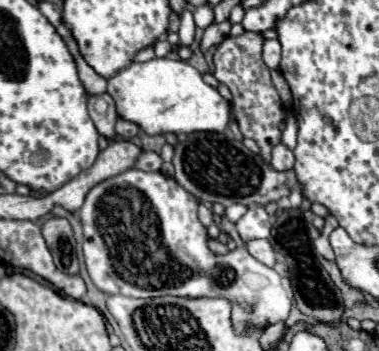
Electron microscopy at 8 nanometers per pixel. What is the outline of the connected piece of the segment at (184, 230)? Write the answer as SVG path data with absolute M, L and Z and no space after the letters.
M133 167L95 185L79 209L79 219L83 223L85 235L85 265L95 287L103 287L101 291L107 295L119 293L127 297L225 297L233 303L233 325L237 331L243 331L247 321L261 327L285 321L293 303L289 291L281 283L281 277L271 267L253 259L243 245L235 251L229 251L225 257L213 255L207 249L207 231L197 219L197 207L199 201L189 195L173 177L163 175L161 171L145 173Z

